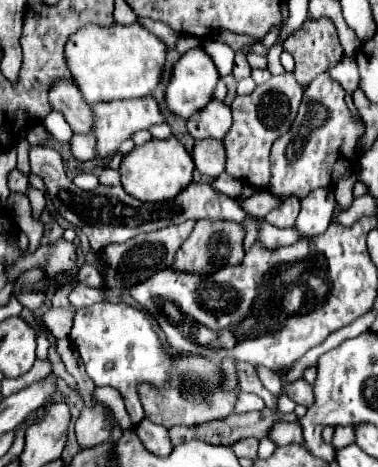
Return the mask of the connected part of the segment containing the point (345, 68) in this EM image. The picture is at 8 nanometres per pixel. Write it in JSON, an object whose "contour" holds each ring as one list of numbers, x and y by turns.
{"contour":[[343,58,337,66,333,66,331,70,329,70,329,76,333,78,333,80,337,80,345,90,347,90,347,94,353,94,359,86,359,76,357,76,359,72,357,72,357,68,355,68,355,60,353,58]]}

